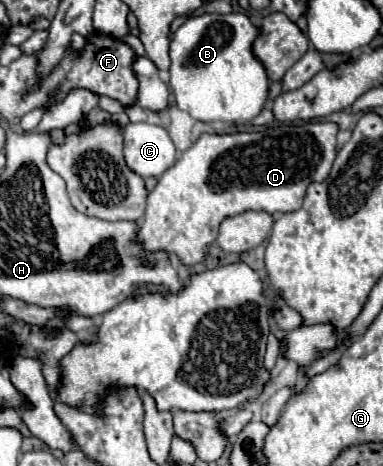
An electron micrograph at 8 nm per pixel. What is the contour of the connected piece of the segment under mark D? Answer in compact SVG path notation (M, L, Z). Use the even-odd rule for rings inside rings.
M305 122L305 124L283 124L281 128L267 128L261 132L245 134L203 134L189 150L181 152L177 162L159 178L157 186L147 196L145 222L139 224L133 240L139 242L147 252L177 254L177 258L191 266L207 258L209 246L217 240L219 226L225 218L249 212L265 210L269 214L285 214L301 208L305 190L311 182L323 182L335 160L335 136L339 128L333 122Z

